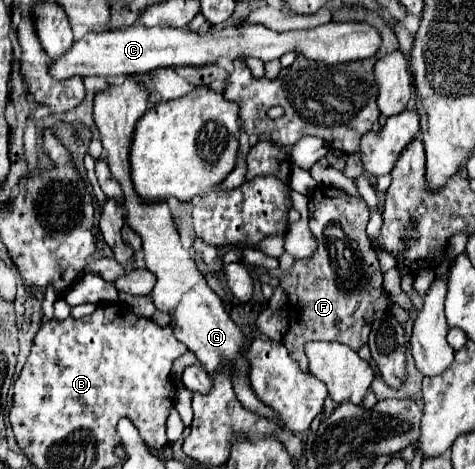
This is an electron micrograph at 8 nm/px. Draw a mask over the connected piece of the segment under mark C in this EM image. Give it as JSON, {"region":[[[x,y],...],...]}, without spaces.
{"region":[[[328,22],[308,30],[292,30],[292,32],[274,32],[262,24],[244,24],[244,26],[226,26],[226,28],[210,28],[206,34],[196,34],[188,28],[144,28],[140,24],[104,30],[104,32],[88,32],[80,42],[52,64],[50,74],[56,78],[70,76],[130,76],[144,74],[156,68],[166,66],[208,66],[220,58],[240,60],[240,58],[260,58],[262,62],[270,62],[282,58],[288,52],[302,54],[308,60],[324,62],[324,64],[340,64],[352,60],[372,58],[380,48],[380,32],[364,22]]]}

